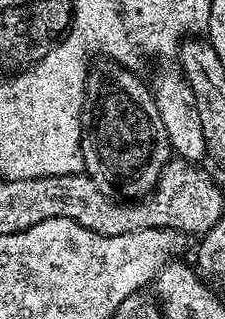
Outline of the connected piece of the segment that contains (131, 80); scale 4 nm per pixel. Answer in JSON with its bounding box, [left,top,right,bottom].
[82,58,172,201]

